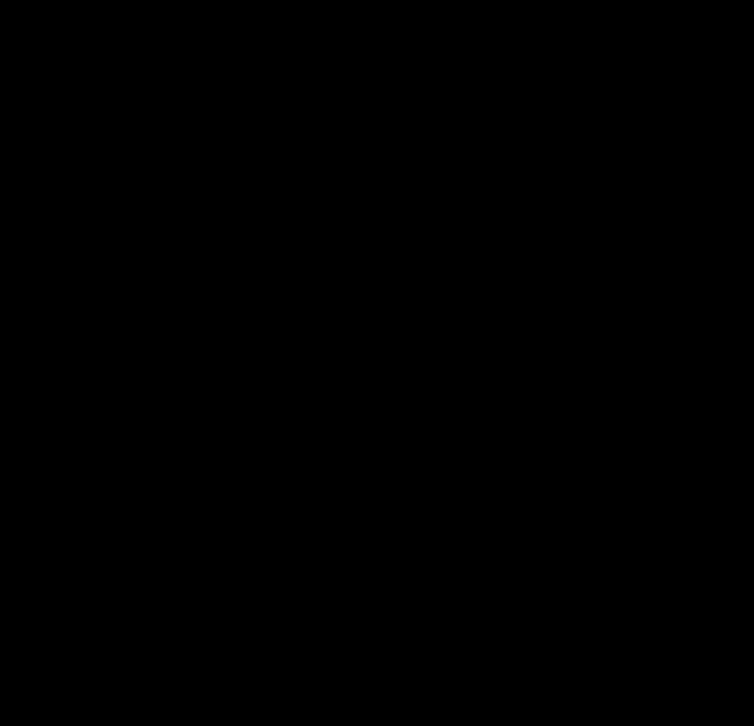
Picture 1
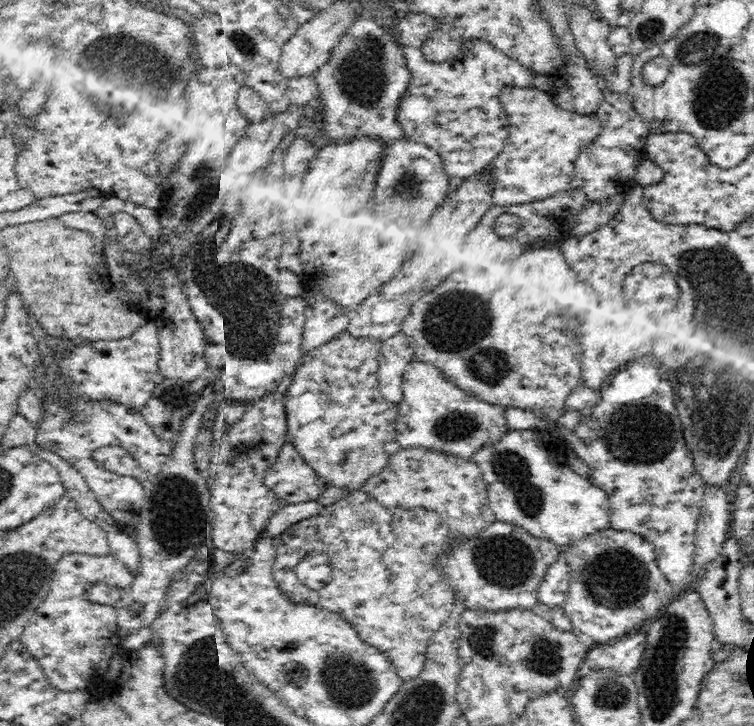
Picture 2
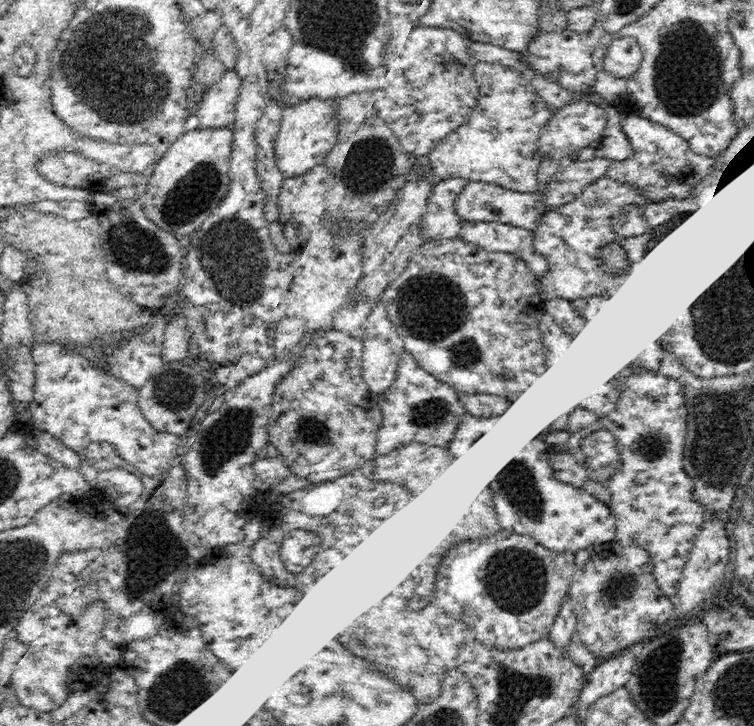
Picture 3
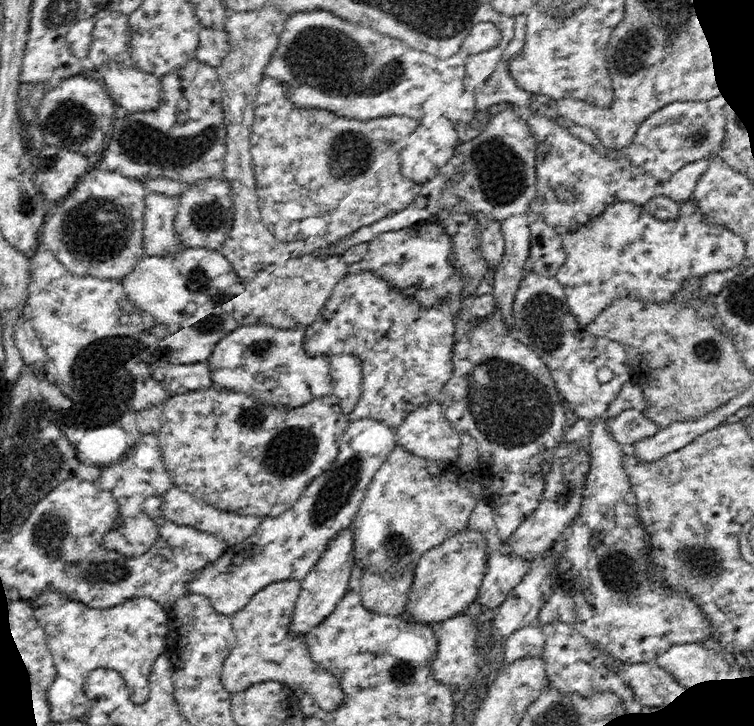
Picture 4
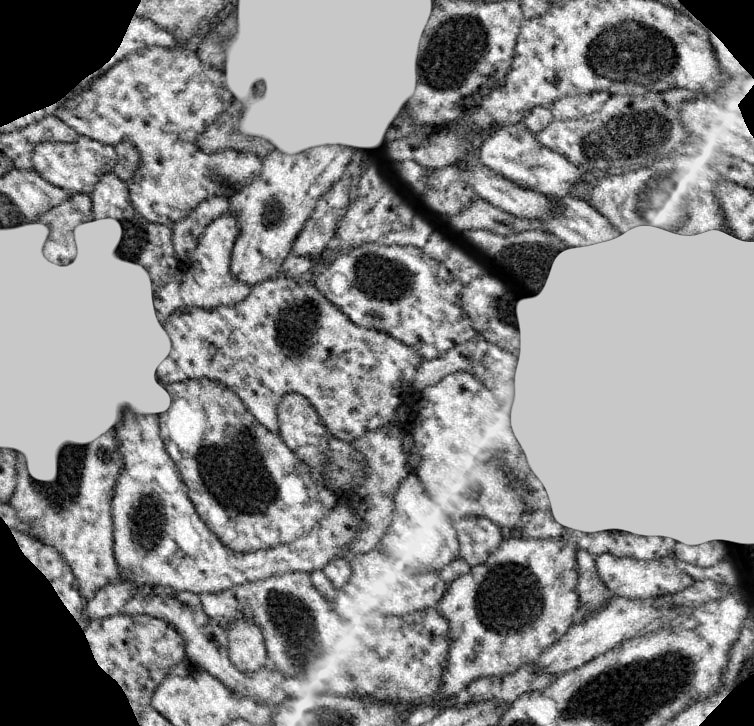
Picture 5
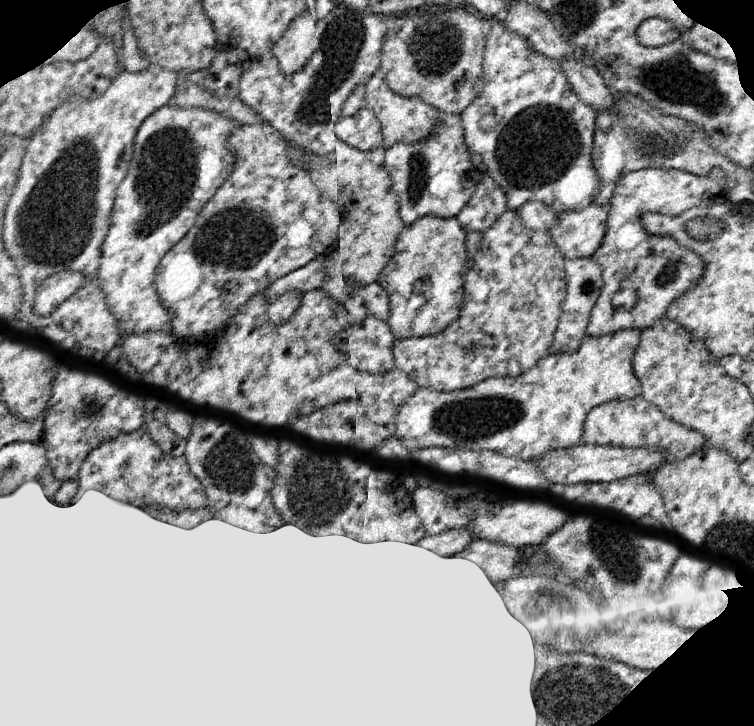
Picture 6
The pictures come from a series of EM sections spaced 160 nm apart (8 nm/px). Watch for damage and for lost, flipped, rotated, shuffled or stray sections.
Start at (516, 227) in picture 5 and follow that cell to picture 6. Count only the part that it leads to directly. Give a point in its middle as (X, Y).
(437, 513)

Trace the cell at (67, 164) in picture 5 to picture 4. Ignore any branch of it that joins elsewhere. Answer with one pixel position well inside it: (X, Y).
(680, 133)

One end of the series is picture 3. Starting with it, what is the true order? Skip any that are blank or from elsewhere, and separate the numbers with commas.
3, 2, 4, 6, 5

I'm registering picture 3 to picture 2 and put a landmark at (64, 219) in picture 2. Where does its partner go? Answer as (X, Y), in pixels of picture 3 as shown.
(66, 209)

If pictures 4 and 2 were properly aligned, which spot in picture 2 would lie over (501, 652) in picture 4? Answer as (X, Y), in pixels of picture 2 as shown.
(327, 75)

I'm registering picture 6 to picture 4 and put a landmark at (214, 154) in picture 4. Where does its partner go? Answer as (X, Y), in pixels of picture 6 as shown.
(304, 128)

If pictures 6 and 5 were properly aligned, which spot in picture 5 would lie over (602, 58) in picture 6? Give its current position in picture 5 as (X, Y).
(553, 698)

